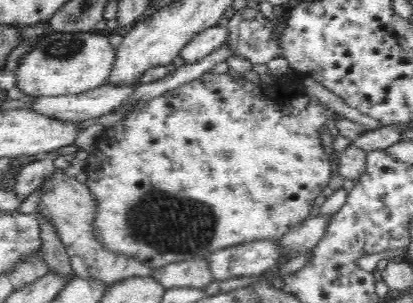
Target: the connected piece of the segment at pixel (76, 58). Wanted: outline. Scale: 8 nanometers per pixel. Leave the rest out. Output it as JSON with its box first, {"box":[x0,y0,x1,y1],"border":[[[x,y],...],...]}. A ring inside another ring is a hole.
{"box":[16,32,116,96],"border":[[[50,32],[40,37],[33,51],[19,62],[16,72],[17,88],[29,96],[63,96],[81,94],[103,86],[109,80],[116,58],[116,49],[111,46],[104,32]]]}

